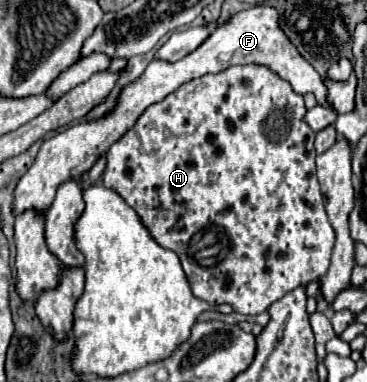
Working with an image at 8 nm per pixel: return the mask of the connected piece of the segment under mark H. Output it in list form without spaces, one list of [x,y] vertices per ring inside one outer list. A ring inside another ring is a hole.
[[[248,64],[248,66],[230,66],[228,70],[222,70],[220,74],[206,74],[200,78],[194,78],[186,84],[182,84],[178,90],[168,94],[164,100],[148,106],[136,120],[136,124],[120,138],[116,140],[106,158],[108,166],[102,176],[102,184],[114,192],[118,192],[126,204],[134,208],[140,222],[146,226],[150,236],[162,246],[178,254],[184,274],[190,282],[190,288],[194,296],[206,300],[210,306],[228,302],[234,306],[240,314],[262,314],[266,312],[276,300],[280,300],[284,294],[292,292],[298,286],[306,286],[312,280],[318,280],[328,272],[330,264],[330,250],[336,240],[336,232],[328,220],[324,196],[316,178],[316,150],[314,150],[314,130],[304,122],[306,106],[298,92],[292,90],[288,82],[284,82],[280,76],[272,74],[264,66]],[[218,246],[218,254],[204,256],[202,250]]]

